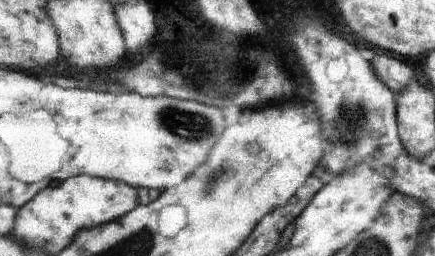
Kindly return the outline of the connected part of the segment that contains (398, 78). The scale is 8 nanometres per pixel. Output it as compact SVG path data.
M376 56L372 58L374 72L381 81L395 93L403 91L407 84L414 78L414 74L404 62L392 58L392 56Z

